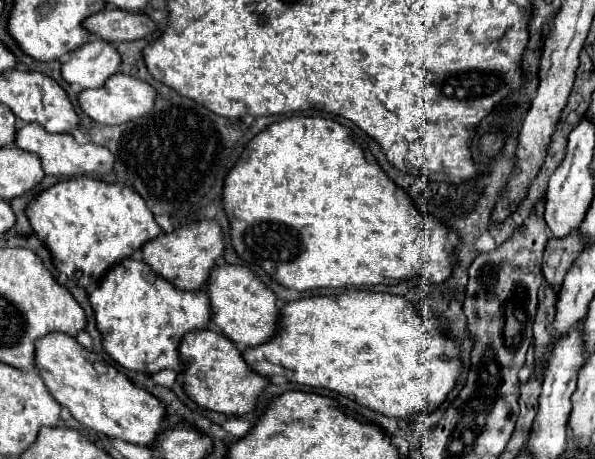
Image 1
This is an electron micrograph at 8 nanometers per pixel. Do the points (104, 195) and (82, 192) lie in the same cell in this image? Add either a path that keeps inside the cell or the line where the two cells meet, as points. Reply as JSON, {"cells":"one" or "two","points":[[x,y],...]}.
{"cells":"one","points":[[89,199]]}

